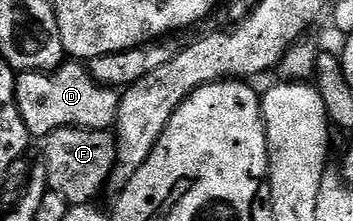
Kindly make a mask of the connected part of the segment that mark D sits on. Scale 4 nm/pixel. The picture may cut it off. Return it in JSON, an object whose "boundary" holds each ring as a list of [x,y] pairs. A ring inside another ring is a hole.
{"boundary":[[[63,62],[53,72],[18,72],[16,104],[31,137],[45,138],[61,128],[91,128],[105,132],[118,122],[119,93],[97,84],[82,62]]]}

